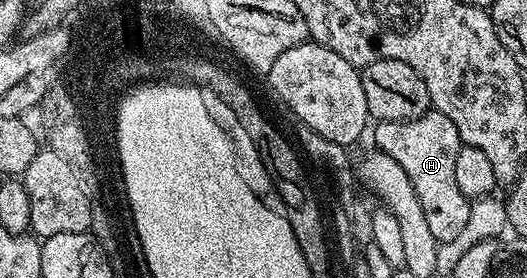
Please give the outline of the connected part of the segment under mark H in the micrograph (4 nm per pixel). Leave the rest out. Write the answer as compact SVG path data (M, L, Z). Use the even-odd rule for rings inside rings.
M430 111L424 113L419 119L410 121L379 121L372 126L371 137L373 133L372 144L378 149L382 149L403 171L407 173L407 179L411 179L411 187L415 187L415 195L419 203L423 203L423 215L427 215L427 227L431 227L431 235L435 235L438 243L444 243L455 239L467 227L469 218L470 198L459 191L459 183L455 183L455 155L459 155L461 150L461 136L459 131L455 131L455 123L447 119L447 115Z

